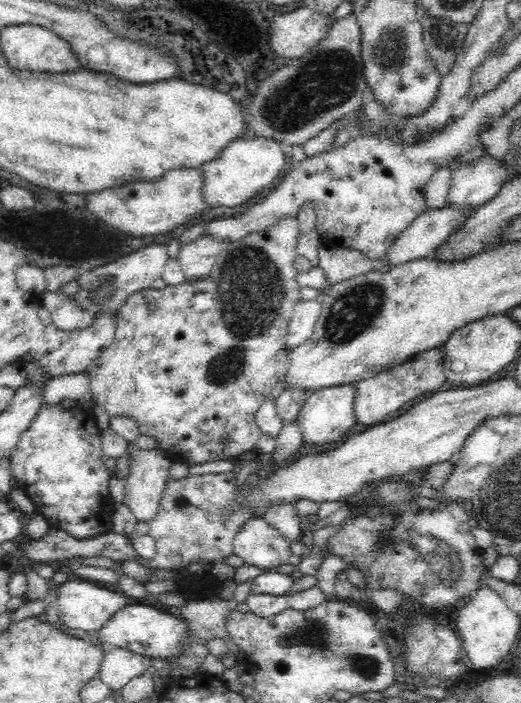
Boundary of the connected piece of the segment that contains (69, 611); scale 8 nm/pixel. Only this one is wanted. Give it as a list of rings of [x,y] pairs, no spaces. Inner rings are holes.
[[[69,582],[60,588],[56,609],[64,626],[74,630],[100,630],[121,608],[130,605],[124,594],[94,586],[92,582]]]

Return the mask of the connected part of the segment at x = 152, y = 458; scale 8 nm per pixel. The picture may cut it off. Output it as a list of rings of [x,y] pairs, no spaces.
[[[160,446],[132,451],[123,503],[134,513],[136,521],[150,523],[156,517],[172,464],[174,460]]]

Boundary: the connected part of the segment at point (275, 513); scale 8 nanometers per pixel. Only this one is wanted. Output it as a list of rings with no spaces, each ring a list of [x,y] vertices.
[[[280,504],[272,506],[263,516],[263,520],[288,540],[288,543],[300,542],[303,536],[305,522],[300,519],[294,505]]]

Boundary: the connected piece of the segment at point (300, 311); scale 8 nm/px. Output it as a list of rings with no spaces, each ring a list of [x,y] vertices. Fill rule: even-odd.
[[[316,299],[299,301],[287,328],[286,344],[290,350],[309,339],[320,315],[321,303]]]

